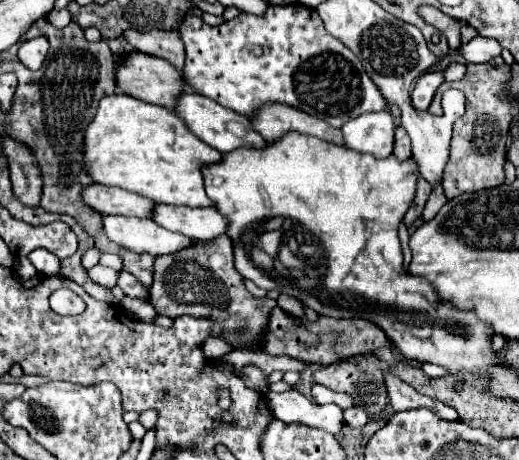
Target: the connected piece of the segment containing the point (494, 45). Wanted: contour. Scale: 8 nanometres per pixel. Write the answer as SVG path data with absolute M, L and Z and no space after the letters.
M477 36L471 42L463 44L463 58L465 58L465 62L471 62L471 64L487 64L499 54L501 54L499 42L489 40L489 38Z

